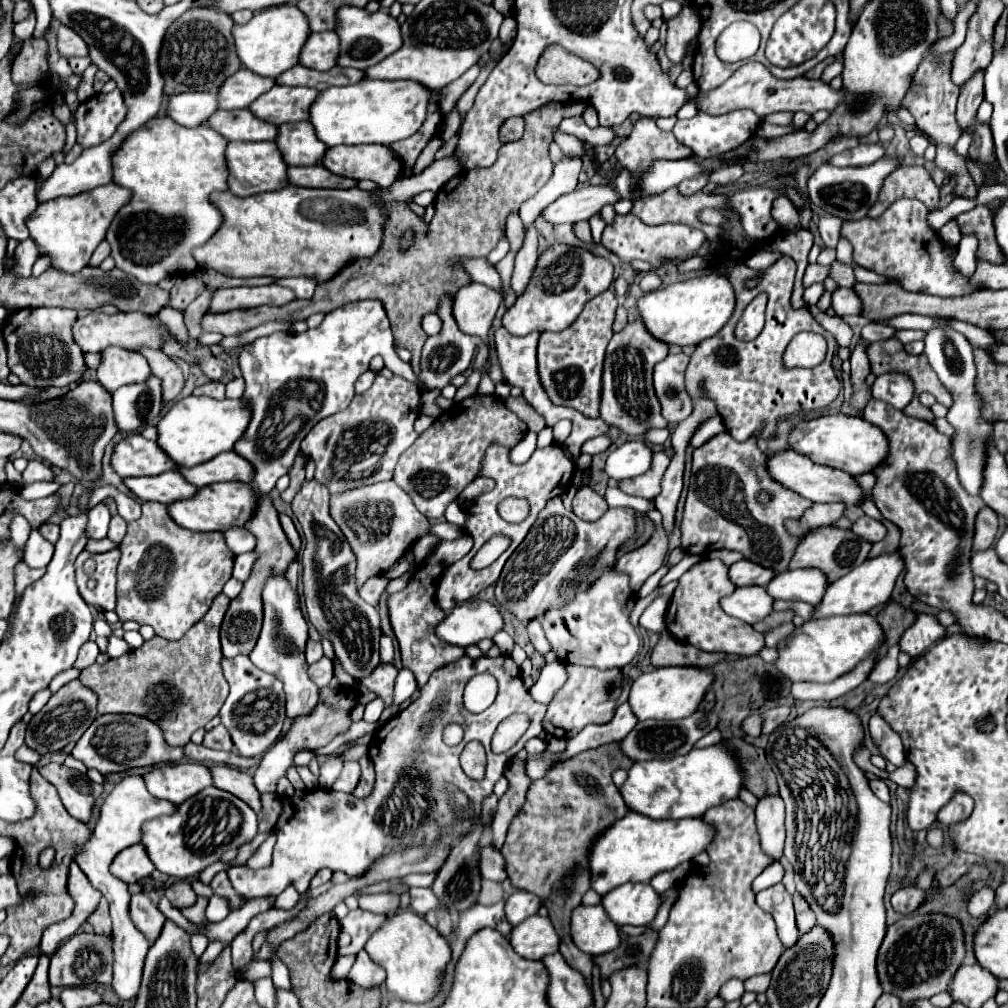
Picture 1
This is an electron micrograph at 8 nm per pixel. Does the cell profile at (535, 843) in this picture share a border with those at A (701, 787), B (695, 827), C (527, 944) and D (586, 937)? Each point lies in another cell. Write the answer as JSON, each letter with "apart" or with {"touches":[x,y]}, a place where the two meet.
{"A":{"touches":[624,800]},"B":{"touches":[595,843]},"C":{"touches":[556,931]},"D":{"touches":[571,935]}}

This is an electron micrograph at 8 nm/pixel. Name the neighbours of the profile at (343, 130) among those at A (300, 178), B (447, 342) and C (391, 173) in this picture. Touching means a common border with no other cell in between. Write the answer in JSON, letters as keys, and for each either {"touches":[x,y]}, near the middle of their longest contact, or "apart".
{"A":"apart","B":"apart","C":{"touches":[360,145]}}

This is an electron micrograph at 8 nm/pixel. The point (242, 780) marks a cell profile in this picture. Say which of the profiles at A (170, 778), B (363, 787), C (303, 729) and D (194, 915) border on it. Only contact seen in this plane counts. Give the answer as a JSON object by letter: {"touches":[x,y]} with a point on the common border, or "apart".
{"A":{"touches":[211,774]},"B":"apart","C":{"touches":[254,784]},"D":"apart"}

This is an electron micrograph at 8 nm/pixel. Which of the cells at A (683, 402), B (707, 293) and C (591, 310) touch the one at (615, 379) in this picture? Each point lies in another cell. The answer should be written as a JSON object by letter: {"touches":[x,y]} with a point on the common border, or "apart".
{"A":{"touches":[655,393]},"B":{"touches":[651,331]},"C":{"touches":[602,375]}}

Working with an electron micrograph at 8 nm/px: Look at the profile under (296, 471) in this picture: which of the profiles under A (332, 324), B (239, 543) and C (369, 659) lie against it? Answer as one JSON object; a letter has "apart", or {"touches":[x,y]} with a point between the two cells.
{"A":{"touches":[293,461]},"B":"apart","C":{"touches":[297,491]}}

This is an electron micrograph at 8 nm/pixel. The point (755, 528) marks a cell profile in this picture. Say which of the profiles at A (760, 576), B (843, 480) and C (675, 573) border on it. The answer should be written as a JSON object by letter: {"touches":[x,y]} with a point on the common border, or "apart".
{"A":{"touches":[760,564]},"B":{"touches":[784,484]},"C":{"touches":[693,554]}}

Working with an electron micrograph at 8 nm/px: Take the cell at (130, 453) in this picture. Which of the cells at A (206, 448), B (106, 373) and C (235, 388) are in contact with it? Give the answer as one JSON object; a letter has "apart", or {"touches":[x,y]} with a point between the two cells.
{"A":{"touches":[167,453]},"B":"apart","C":"apart"}

